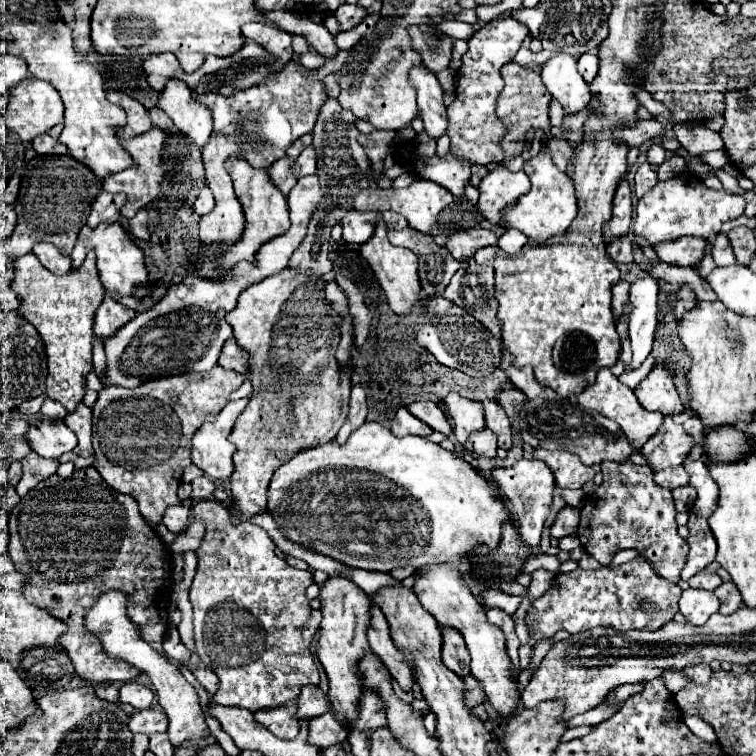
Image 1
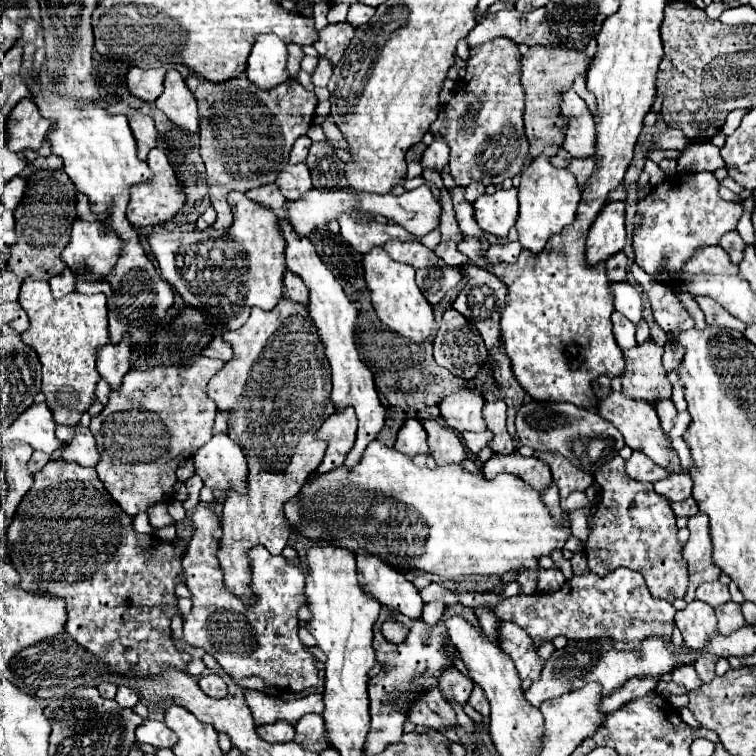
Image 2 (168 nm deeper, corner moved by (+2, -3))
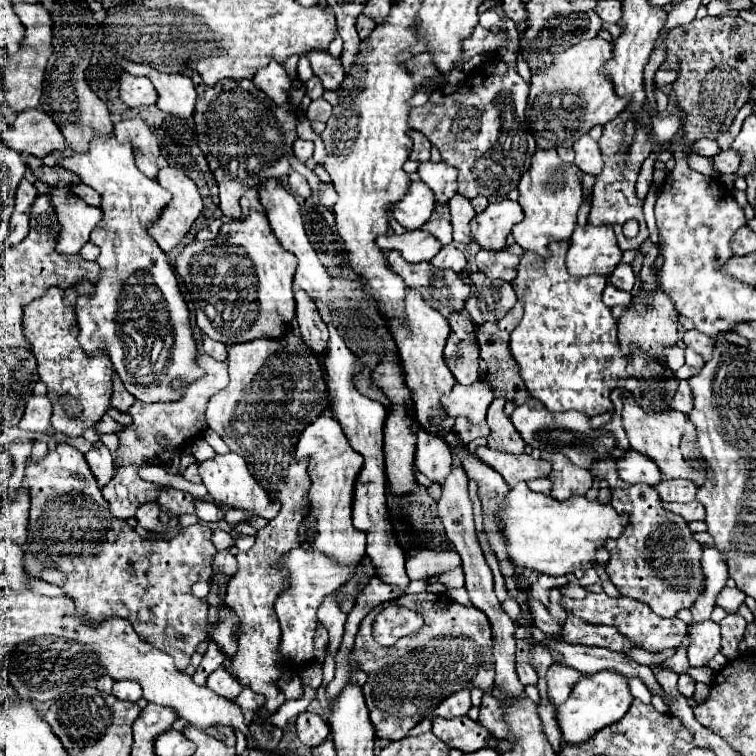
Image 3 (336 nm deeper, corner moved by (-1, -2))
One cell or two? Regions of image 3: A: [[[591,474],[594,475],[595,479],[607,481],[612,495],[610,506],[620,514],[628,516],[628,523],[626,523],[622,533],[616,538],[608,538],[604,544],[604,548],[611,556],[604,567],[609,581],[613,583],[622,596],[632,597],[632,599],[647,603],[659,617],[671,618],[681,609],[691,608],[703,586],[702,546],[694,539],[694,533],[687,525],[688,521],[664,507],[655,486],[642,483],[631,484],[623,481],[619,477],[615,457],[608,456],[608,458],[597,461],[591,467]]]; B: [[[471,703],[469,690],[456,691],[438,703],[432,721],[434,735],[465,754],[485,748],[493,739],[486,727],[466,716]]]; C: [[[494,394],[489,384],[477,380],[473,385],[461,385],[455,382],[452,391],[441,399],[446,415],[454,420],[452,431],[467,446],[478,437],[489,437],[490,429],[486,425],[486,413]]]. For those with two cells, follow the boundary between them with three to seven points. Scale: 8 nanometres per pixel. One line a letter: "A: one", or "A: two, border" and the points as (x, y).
A: one
B: two, border (434, 716), (443, 716), (445, 718), (459, 715), (465, 716)
C: two, border (454, 420), (462, 417), (470, 425), (484, 423)

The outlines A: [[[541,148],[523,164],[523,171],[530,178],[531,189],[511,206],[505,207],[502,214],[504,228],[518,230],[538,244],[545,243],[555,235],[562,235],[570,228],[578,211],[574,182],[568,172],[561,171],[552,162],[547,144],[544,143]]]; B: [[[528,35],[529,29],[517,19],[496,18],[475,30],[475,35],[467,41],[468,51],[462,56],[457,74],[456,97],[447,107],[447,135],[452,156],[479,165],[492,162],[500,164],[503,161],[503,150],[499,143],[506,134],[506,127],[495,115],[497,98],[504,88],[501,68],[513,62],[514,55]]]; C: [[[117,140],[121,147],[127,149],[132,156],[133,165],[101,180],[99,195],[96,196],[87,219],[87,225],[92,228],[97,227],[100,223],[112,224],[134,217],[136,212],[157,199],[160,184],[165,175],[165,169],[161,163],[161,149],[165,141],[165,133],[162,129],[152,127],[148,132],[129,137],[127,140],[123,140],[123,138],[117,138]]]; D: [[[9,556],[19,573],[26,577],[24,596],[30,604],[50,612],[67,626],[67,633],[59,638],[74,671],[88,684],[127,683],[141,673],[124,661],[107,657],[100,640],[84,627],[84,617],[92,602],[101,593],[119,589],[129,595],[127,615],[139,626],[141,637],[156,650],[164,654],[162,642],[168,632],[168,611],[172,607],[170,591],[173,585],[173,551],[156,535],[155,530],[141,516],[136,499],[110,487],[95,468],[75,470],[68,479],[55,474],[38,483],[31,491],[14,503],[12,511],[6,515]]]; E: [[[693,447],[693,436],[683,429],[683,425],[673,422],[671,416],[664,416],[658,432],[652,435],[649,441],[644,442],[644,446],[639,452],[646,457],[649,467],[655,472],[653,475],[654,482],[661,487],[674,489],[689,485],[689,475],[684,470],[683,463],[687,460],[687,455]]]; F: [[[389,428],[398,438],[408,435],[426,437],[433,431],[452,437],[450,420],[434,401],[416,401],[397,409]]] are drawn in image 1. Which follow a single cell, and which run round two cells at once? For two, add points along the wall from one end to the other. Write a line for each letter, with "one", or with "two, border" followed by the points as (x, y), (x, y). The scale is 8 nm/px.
A: one
B: one
C: two, border (100, 186), (107, 192), (121, 193), (125, 197), (119, 208), (122, 219)
D: one
E: two, border (682, 464), (663, 468), (655, 472)
F: two, border (406, 406), (414, 416), (425, 422), (433, 430)

